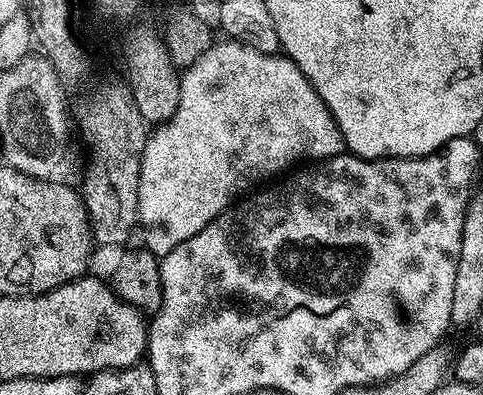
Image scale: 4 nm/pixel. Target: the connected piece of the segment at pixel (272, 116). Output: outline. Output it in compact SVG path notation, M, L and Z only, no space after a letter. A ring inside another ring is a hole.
M225 38L222 41L222 44L221 41L213 43L190 68L184 69L180 73L181 93L175 114L165 123L156 125L148 133L145 149L141 155L139 190L137 191L137 219L140 227L142 229L145 227L144 247L158 258L175 250L175 246L179 246L179 242L187 242L187 238L191 238L191 234L199 234L199 230L203 230L203 226L207 226L207 222L211 222L221 212L232 208L242 197L252 193L258 186L269 182L264 182L264 180L269 180L272 176L287 171L292 164L299 163L304 156L313 160L312 162L320 162L329 160L333 156L340 156L346 151L345 135L337 129L335 118L327 110L323 98L319 98L319 94L313 89L311 82L307 82L303 70L299 70L299 66L295 66L295 62L291 62L289 57L284 54L260 52L251 46L239 43L238 40Z

